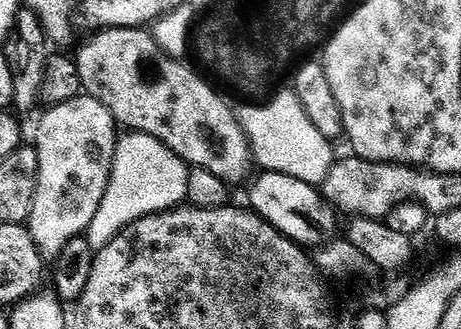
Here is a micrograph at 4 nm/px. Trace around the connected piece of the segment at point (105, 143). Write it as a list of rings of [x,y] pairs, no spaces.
[[[85,94],[45,110],[38,124],[40,174],[28,227],[43,254],[57,254],[69,240],[83,235],[96,218],[110,181],[119,133],[114,132],[116,121],[108,106]]]

